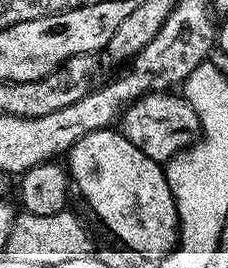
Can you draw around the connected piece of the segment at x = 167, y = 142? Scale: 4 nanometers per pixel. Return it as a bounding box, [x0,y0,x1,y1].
[120,91,199,163]

